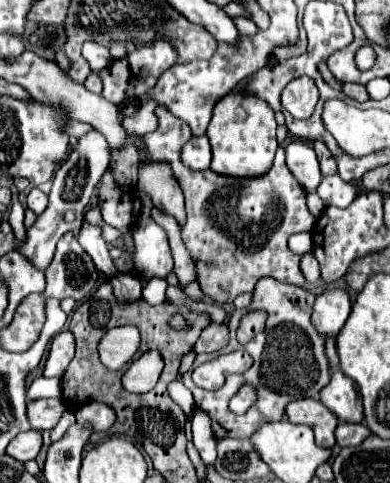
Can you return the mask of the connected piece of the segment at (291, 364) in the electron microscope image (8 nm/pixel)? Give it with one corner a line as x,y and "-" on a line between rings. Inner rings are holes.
262,278
262,280
258,280
258,284
256,284
256,288
252,292
252,302
242,310
236,308
232,312
232,316
228,318
228,322
226,322
228,328
230,328
228,344
222,350
214,352
214,354
198,354
196,356
194,366
202,364
206,358
216,358
218,354
230,354
234,350
248,350
248,354
254,360
252,368
248,368
242,374
230,376
230,380
226,380
224,388
220,388
216,392
198,388
190,378
192,372
186,372
182,376
184,386
192,392
196,408
204,410
212,418
212,430
214,430
216,438
224,438
224,436
248,438
264,422
282,420
284,408
286,408
288,402
300,400
300,398
316,398
318,392
326,386
326,382
330,380
328,356
326,356
326,348
324,348
326,338
310,322
314,298
316,296
310,294
306,288
298,288
298,286
292,286
292,284
282,284
282,282
274,280
274,278
-
250,310
266,310
268,312
266,330
262,334
258,334
252,342
242,346
236,340
236,328
238,328
240,318
-
242,382
250,382
250,384
254,384
258,388
258,402
254,404
252,410
238,416
228,408
228,402
238,392

